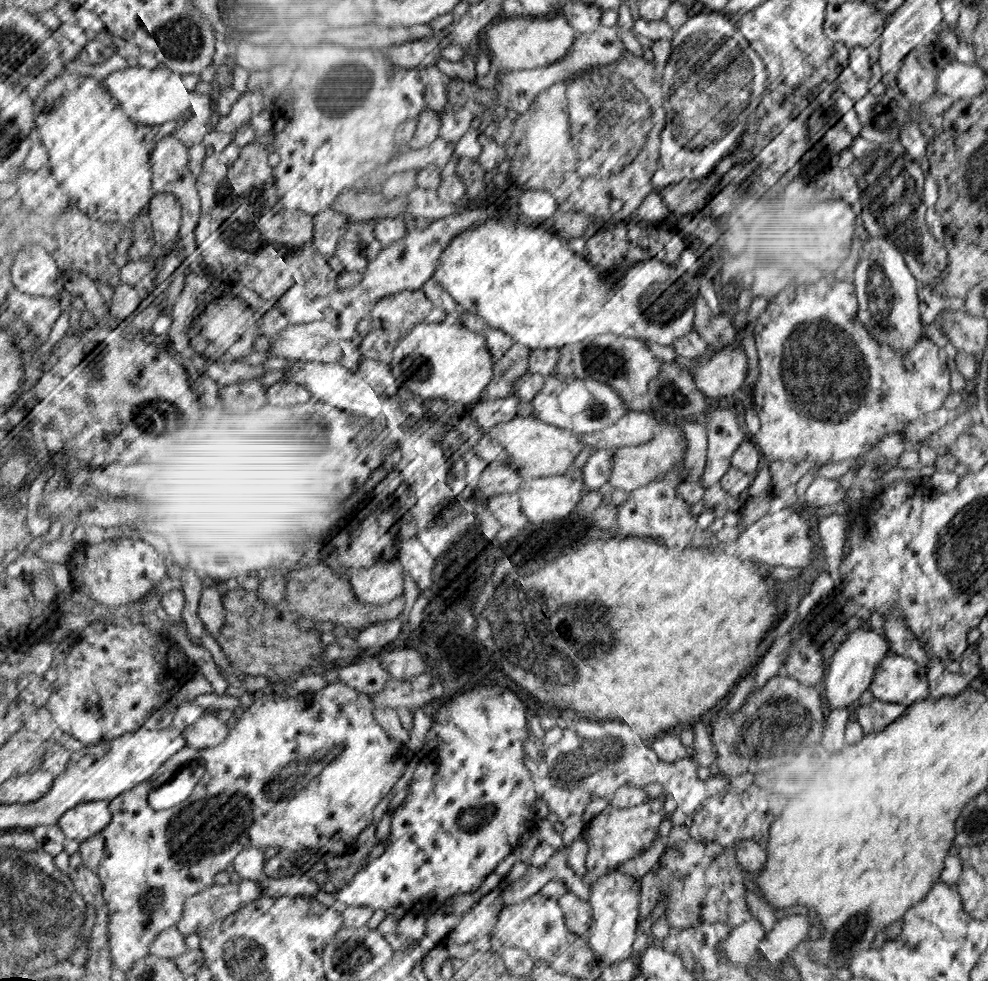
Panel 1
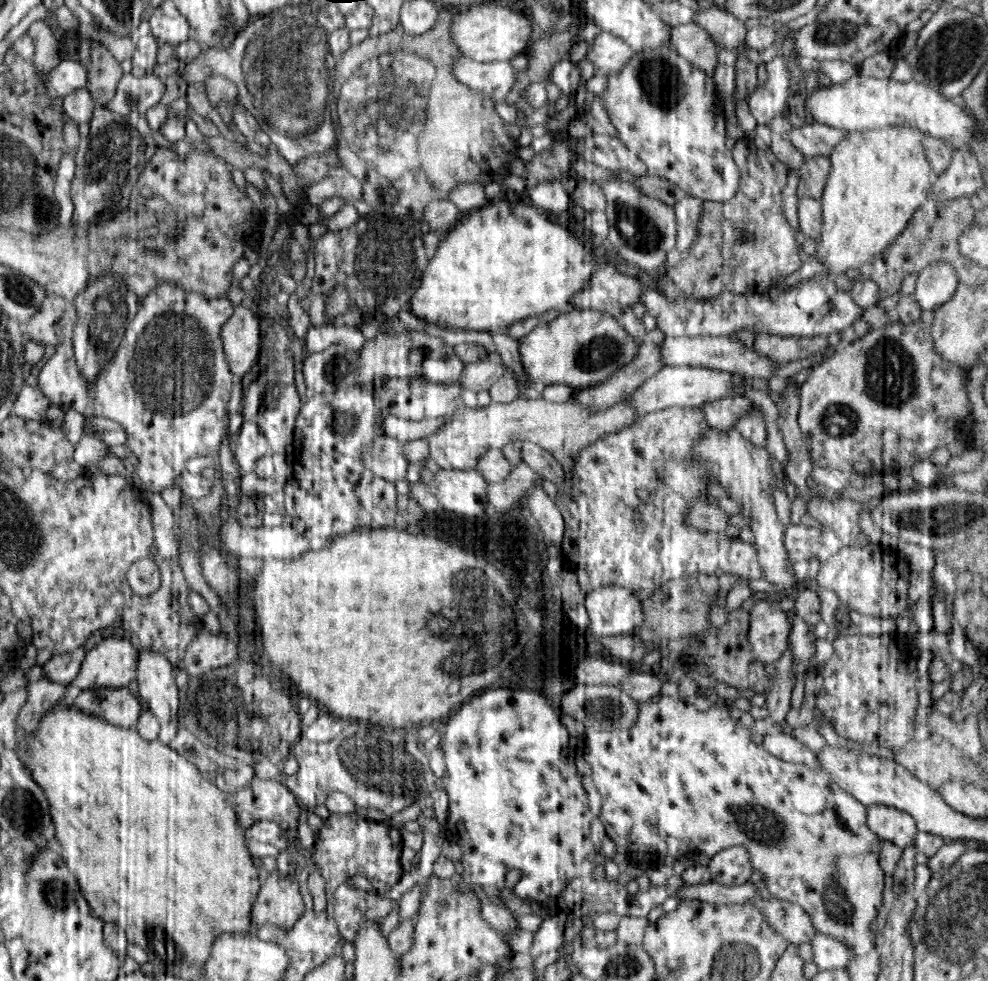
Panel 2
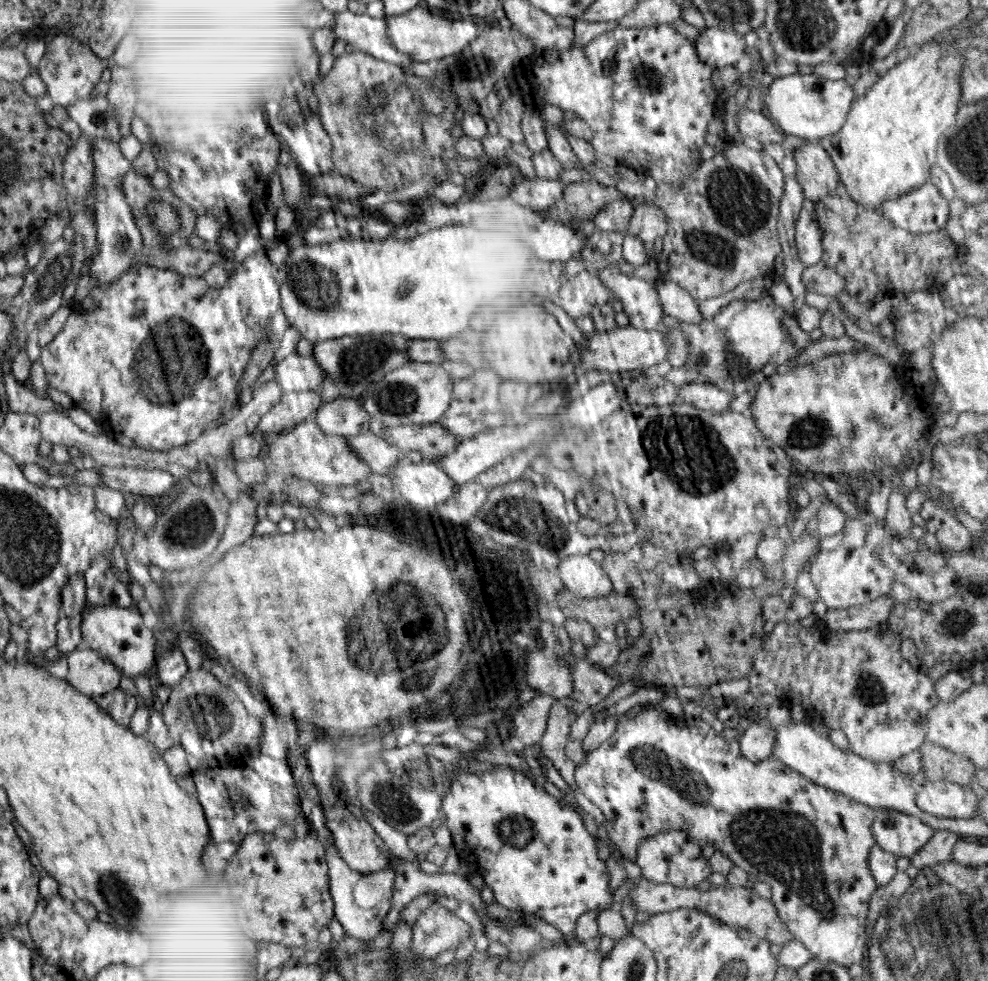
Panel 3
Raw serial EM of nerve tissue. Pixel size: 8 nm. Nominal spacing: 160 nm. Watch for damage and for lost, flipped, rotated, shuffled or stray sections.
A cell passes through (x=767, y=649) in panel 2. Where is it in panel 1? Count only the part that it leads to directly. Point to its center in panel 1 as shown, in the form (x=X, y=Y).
(x=210, y=608)

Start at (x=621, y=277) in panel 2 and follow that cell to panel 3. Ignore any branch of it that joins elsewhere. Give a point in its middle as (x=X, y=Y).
(x=584, y=295)

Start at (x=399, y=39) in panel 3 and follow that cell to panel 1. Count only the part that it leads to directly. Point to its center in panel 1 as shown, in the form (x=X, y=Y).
(x=520, y=44)

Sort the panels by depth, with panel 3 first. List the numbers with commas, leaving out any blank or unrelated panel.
3, 1, 2

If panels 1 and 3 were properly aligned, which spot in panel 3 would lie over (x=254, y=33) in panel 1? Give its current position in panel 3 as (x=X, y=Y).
(x=740, y=23)

